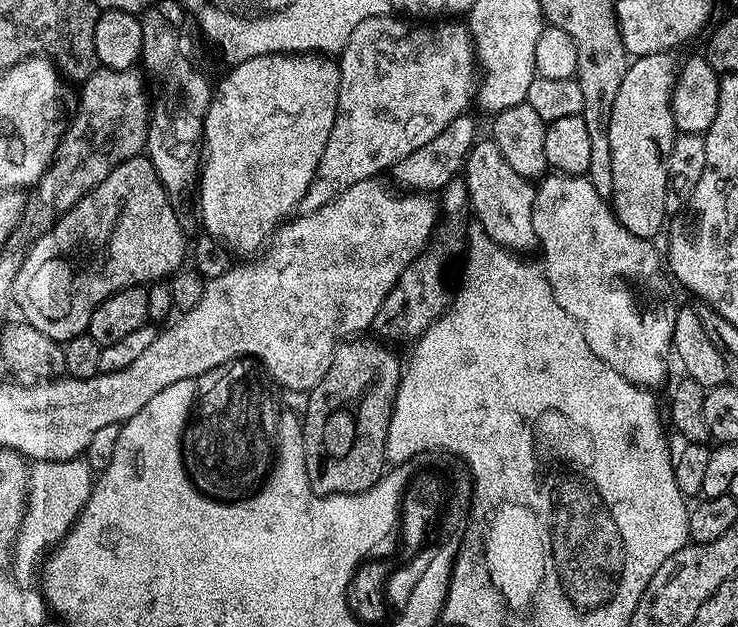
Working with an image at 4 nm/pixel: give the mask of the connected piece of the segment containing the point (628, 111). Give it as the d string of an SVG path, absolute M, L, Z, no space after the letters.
M672 52L635 57L610 110L610 166L614 170L610 203L618 222L643 240L656 238L660 227L661 232L665 227L668 159L678 135L672 113L672 91L678 71L674 57Z

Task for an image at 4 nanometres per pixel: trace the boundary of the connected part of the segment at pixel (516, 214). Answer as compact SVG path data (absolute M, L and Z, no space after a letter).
M490 138L477 139L464 160L462 179L468 188L471 215L504 248L511 248L517 254L528 254L537 247L534 234L534 198L536 189L533 181L517 174L510 162L502 158L502 150Z

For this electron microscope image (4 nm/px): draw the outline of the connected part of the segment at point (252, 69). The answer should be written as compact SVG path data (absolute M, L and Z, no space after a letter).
M267 52L265 56L259 56L258 58L250 58L246 62L241 64L231 65L228 73L220 80L220 85L217 83L215 85L212 101L210 106L206 110L206 118L204 119L204 139L202 141L202 148L206 155L202 160L202 171L198 176L198 193L200 192L200 220L204 223L203 231L207 235L211 236L214 241L219 242L229 253L237 252L237 257L248 258L253 254L259 253L261 249L267 245L271 235L280 227L281 224L285 223L299 209L302 198L306 194L306 190L310 186L310 182L314 178L314 174L318 170L318 162L322 160L322 150L326 150L326 142L330 140L330 130L334 126L334 118L336 117L336 107L338 106L338 94L340 93L340 66L335 59L329 58L324 54L293 54L291 52Z

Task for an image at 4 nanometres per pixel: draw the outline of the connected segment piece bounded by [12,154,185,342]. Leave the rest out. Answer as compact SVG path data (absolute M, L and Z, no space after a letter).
M147 155L132 156L129 160L122 160L113 167L112 171L98 187L93 188L91 192L86 193L73 208L68 209L59 217L60 220L45 236L40 236L24 253L24 261L20 263L18 274L14 278L14 286L12 294L14 297L15 307L20 307L23 319L38 330L42 330L42 334L46 334L50 339L57 342L63 342L74 338L75 336L83 336L88 331L88 323L94 314L94 310L106 298L110 298L118 290L123 288L139 288L147 286L155 281L171 277L180 271L184 260L184 232L180 229L180 220L176 217L177 209L168 198L168 191L162 186L162 182L158 178L158 174L154 170L154 166L148 161Z

